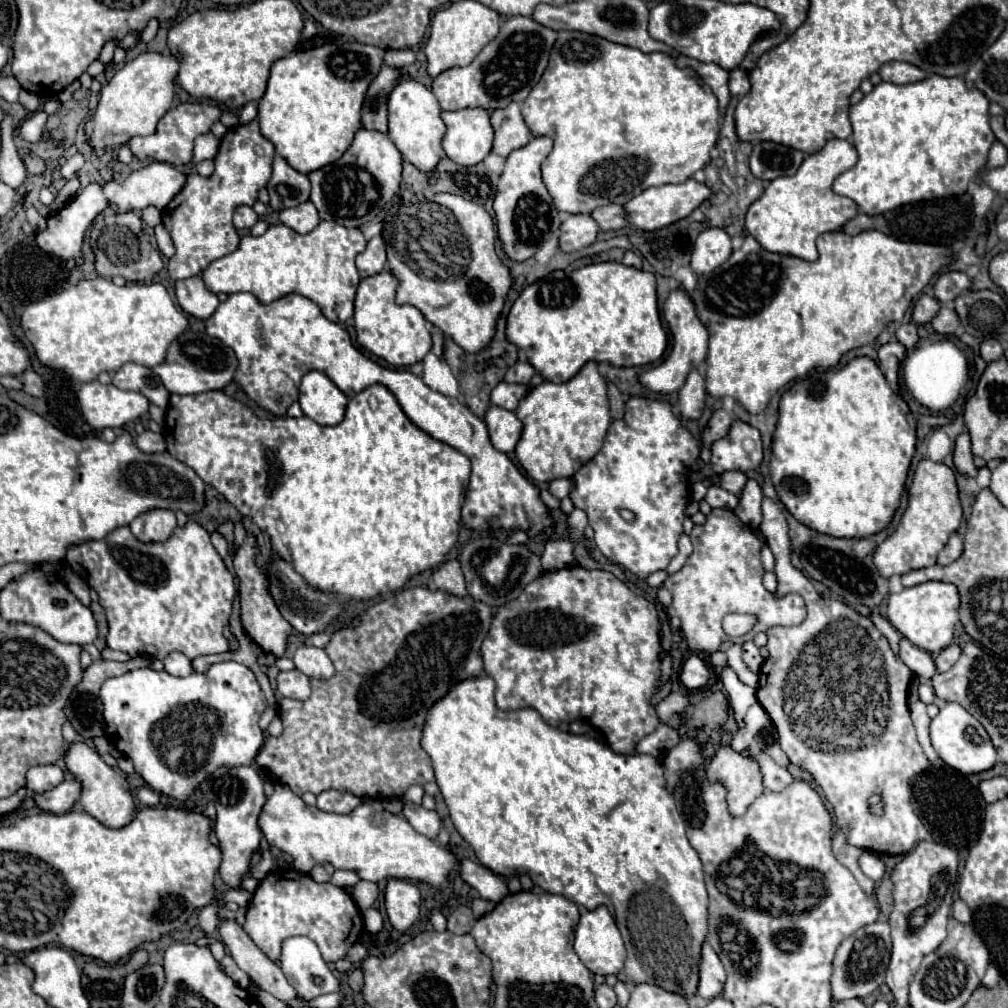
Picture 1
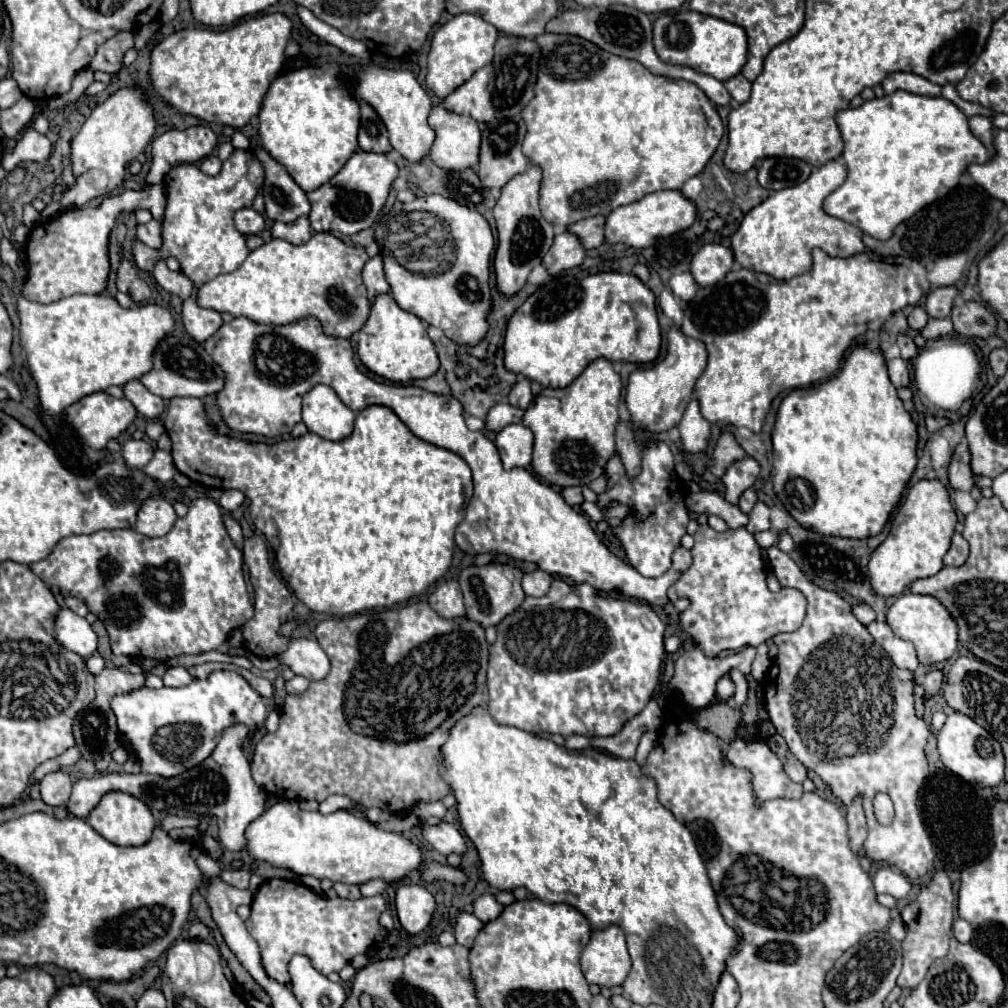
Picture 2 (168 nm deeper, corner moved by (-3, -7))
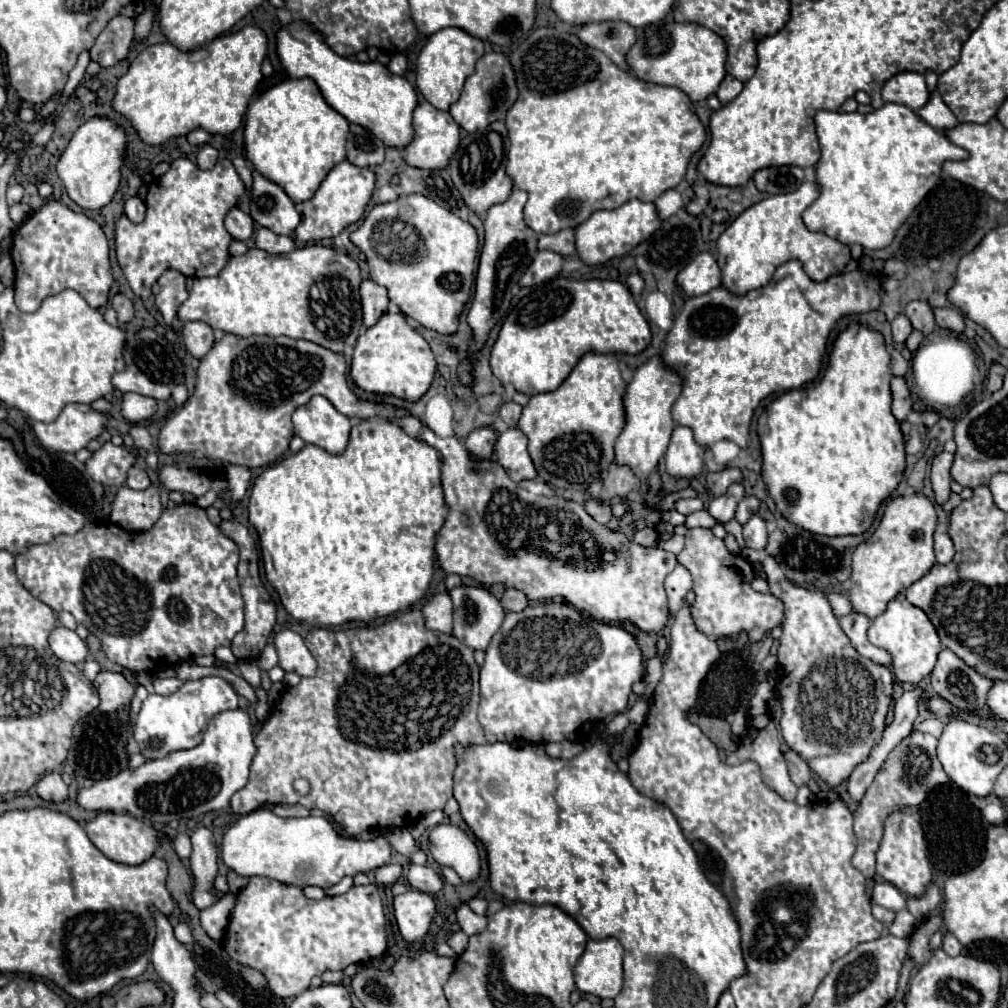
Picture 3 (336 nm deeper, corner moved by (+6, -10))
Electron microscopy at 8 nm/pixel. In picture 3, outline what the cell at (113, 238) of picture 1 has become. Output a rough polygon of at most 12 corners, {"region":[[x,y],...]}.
{"region":[[122,292],[110,304],[122,324],[134,318],[134,304]]}

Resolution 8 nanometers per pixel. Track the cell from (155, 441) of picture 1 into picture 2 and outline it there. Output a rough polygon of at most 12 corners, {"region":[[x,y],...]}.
{"region":[[145,439],[121,447],[127,469],[143,469],[153,457]]}

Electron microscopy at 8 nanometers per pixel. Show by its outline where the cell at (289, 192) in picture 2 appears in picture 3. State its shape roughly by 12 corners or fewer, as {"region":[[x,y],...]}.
{"region":[[252,170],[250,216],[276,234],[292,234],[300,214],[290,196]]}

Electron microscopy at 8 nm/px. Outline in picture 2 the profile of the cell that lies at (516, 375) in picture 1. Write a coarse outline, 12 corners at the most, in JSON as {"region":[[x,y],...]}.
{"region":[[521,379],[509,393],[509,403],[527,409],[533,401],[529,381]]}

